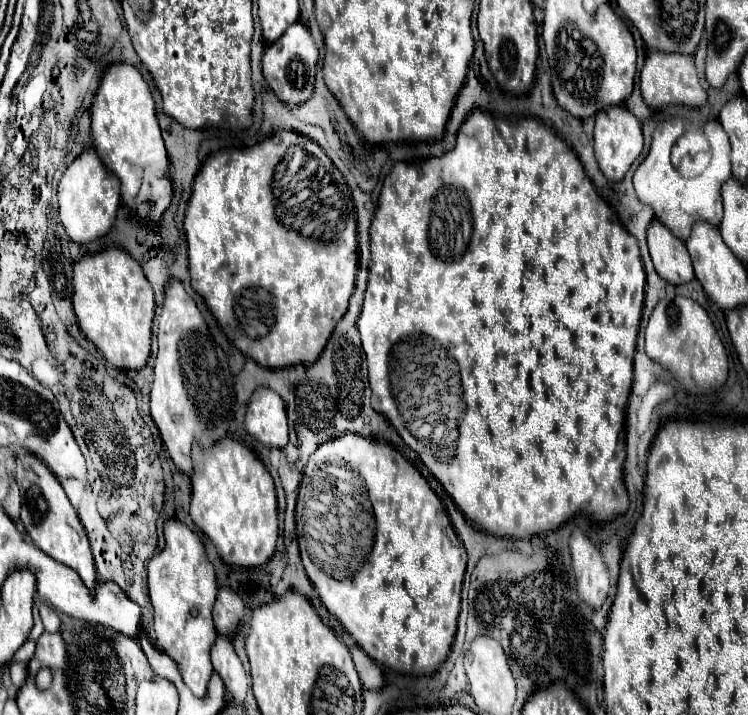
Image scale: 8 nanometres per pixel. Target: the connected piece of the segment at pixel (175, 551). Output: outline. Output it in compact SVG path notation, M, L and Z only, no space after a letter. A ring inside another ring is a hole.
M179 519L165 521L165 549L147 563L149 571L149 597L155 609L155 635L157 645L181 669L187 687L203 697L207 691L211 665L211 645L215 641L215 625L211 607L217 595L217 579L213 563L207 559L203 541Z

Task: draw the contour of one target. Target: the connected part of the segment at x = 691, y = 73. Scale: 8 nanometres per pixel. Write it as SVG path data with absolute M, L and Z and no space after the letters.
M651 51L645 59L641 69L641 93L649 107L659 109L663 105L693 105L701 107L707 101L707 93L699 85L693 55L679 55L679 53L665 53L665 51Z

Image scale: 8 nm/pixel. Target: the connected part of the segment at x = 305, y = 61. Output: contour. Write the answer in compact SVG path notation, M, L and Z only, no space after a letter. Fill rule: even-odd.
M295 23L293 27L289 27L289 31L285 31L285 35L281 39L277 39L275 43L271 43L265 49L263 75L265 75L267 83L271 85L273 93L283 103L289 103L289 105L305 103L313 93L315 73L317 73L317 59L319 59L319 49L317 49L307 25Z

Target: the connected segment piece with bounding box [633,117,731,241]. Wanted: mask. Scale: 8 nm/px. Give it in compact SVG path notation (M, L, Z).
M667 117L663 123L657 125L653 133L653 143L649 155L643 159L643 163L637 167L633 175L633 185L639 195L639 199L653 207L655 217L665 221L665 225L671 229L673 235L677 235L681 241L685 241L691 233L691 225L699 219L719 225L723 217L723 205L721 205L721 185L731 177L731 161L729 161L729 143L723 133L723 127L715 119L707 121L703 125L703 135L707 137L711 145L711 165L701 173L699 177L685 179L677 173L677 169L671 165L671 147L679 137L683 137L687 129L687 121L683 117Z

